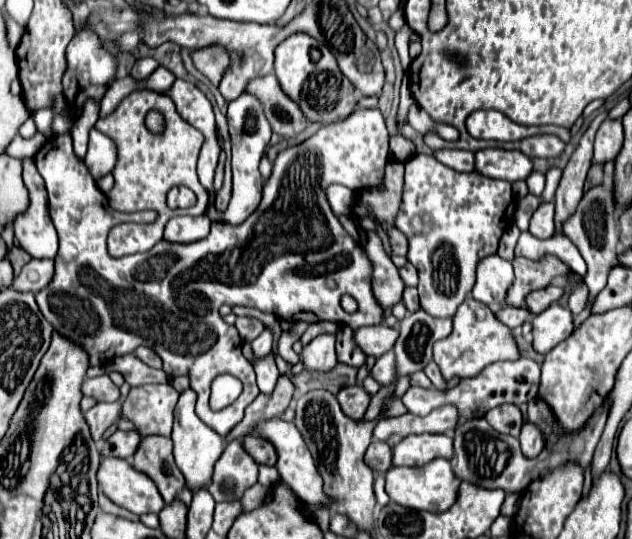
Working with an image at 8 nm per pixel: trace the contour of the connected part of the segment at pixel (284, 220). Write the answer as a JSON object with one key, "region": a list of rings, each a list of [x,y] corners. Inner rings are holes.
{"region":[[[357,109],[357,111],[355,111],[353,115],[349,115],[347,119],[321,127],[313,137],[305,139],[303,143],[279,151],[279,155],[277,155],[277,159],[275,159],[275,163],[273,163],[273,171],[271,171],[269,179],[267,179],[265,185],[263,185],[263,199],[261,199],[259,207],[255,209],[255,213],[251,213],[251,215],[247,217],[247,221],[243,221],[243,223],[239,223],[239,225],[213,223],[213,225],[211,225],[211,233],[209,233],[205,239],[199,239],[199,241],[195,241],[195,243],[175,245],[175,243],[171,243],[171,241],[161,239],[161,241],[155,245],[155,249],[151,249],[151,251],[115,259],[115,257],[111,257],[109,251],[107,251],[107,233],[109,233],[109,229],[115,227],[117,223],[125,223],[125,221],[153,223],[153,221],[157,219],[157,215],[155,215],[153,211],[119,213],[119,211],[111,209],[109,203],[107,203],[107,199],[105,199],[105,195],[99,191],[95,179],[91,179],[91,173],[89,173],[85,161],[79,159],[79,157],[75,155],[73,143],[71,143],[71,135],[69,135],[69,133],[65,133],[65,135],[51,135],[51,137],[47,139],[47,143],[45,143],[45,145],[39,149],[39,153],[35,155],[35,165],[37,165],[41,177],[45,179],[45,185],[47,185],[47,193],[49,193],[49,211],[51,211],[53,225],[55,225],[55,229],[57,229],[57,233],[59,233],[59,253],[57,253],[57,261],[55,261],[55,275],[53,275],[53,281],[51,281],[43,291],[37,293],[37,305],[39,305],[41,313],[47,317],[47,321],[53,325],[55,331],[59,331],[61,335],[69,337],[71,341],[75,341],[75,343],[79,343],[79,345],[83,345],[83,347],[87,349],[89,359],[91,359],[91,365],[95,365],[95,363],[109,363],[109,361],[111,361],[113,357],[117,357],[117,355],[133,353],[139,345],[147,345],[147,347],[155,349],[155,351],[161,355],[163,370],[169,377],[174,378],[175,373],[183,373],[183,369],[187,369],[187,365],[193,363],[193,381],[191,381],[191,389],[195,389],[197,395],[199,395],[199,397],[197,397],[197,415],[199,415],[199,419],[201,419],[203,423],[207,423],[213,431],[217,431],[221,437],[225,437],[225,435],[227,435],[227,433],[243,419],[243,411],[245,411],[245,407],[259,395],[259,387],[257,387],[257,381],[255,381],[253,365],[251,365],[251,363],[243,357],[243,353],[241,353],[243,339],[241,339],[241,335],[239,335],[239,331],[237,331],[235,327],[229,327],[229,325],[223,321],[223,317],[219,315],[219,307],[221,307],[221,305],[251,305],[251,303],[253,303],[255,309],[273,313],[277,319],[287,319],[287,321],[307,321],[307,323],[315,323],[315,321],[337,321],[337,323],[347,323],[351,329],[357,329],[357,327],[363,327],[363,325],[379,325],[379,323],[381,323],[381,317],[383,317],[383,309],[377,305],[377,301],[375,301],[375,297],[373,297],[373,291],[371,291],[371,263],[369,263],[369,259],[367,259],[363,247],[357,245],[357,243],[349,237],[349,233],[341,227],[339,219],[333,215],[333,211],[331,211],[331,207],[329,207],[329,201],[327,201],[325,189],[327,189],[329,185],[333,185],[333,183],[341,183],[341,185],[345,185],[345,187],[362,189],[361,196],[359,199],[356,199],[353,206],[355,217],[367,217],[365,205],[371,205],[371,209],[373,209],[377,221],[387,221],[389,225],[393,225],[395,213],[397,213],[397,209],[399,209],[401,189],[403,189],[403,165],[405,165],[405,163],[399,163],[399,161],[411,159],[413,153],[415,153],[415,143],[413,143],[411,139],[405,139],[403,135],[395,135],[395,137],[391,137],[391,141],[389,141],[387,127],[385,127],[385,117],[381,115],[379,109]],[[381,177],[384,177],[384,188],[382,190],[377,186],[373,186],[381,181]],[[343,295],[351,295],[351,297],[357,301],[359,307],[357,307],[355,313],[345,313],[345,311],[343,311],[343,307],[341,307],[341,297],[343,297]],[[221,373],[231,373],[231,375],[235,375],[237,379],[241,379],[243,385],[245,385],[245,391],[241,393],[235,402],[225,409],[221,411],[211,411],[211,407],[209,407],[209,387],[211,387],[211,381],[213,381],[217,375],[221,375]]]}

